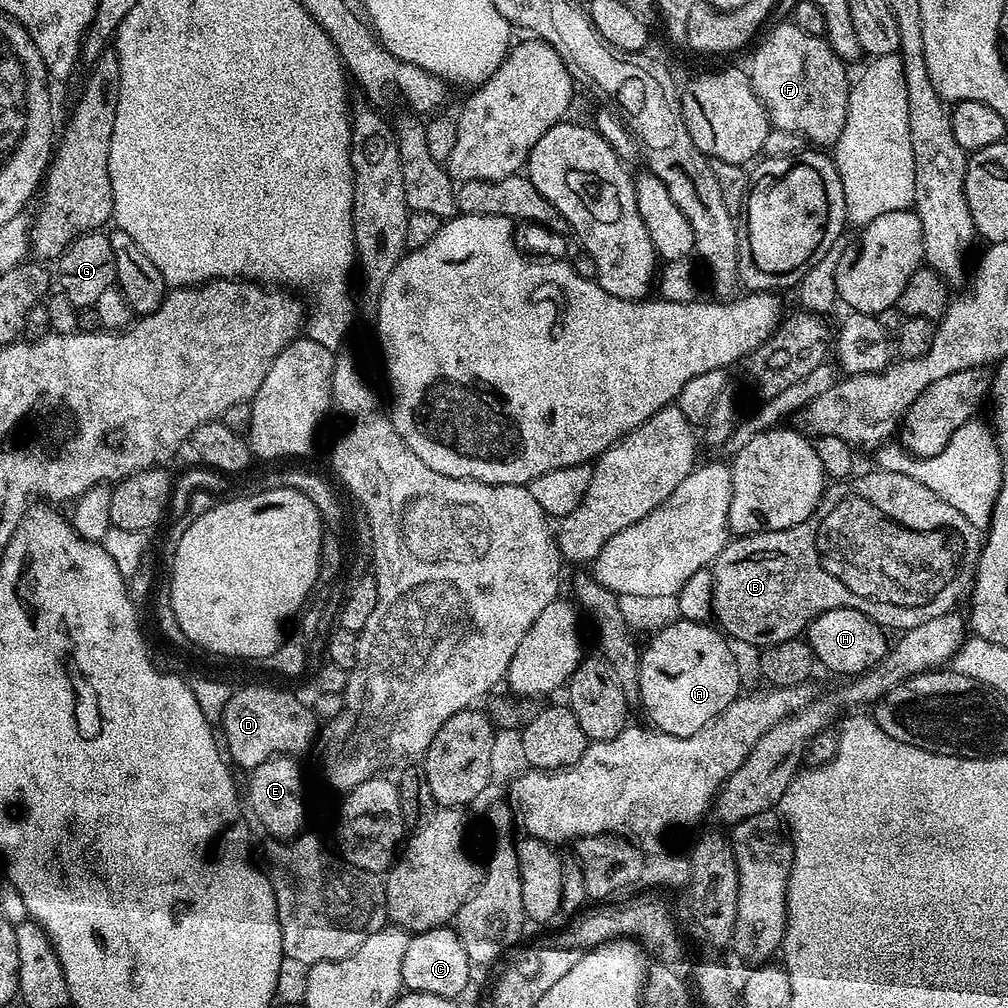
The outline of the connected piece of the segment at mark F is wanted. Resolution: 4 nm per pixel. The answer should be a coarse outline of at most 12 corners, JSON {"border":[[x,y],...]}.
{"border":[[791,22],[753,50],[769,125],[832,146],[850,78],[824,36]]}

